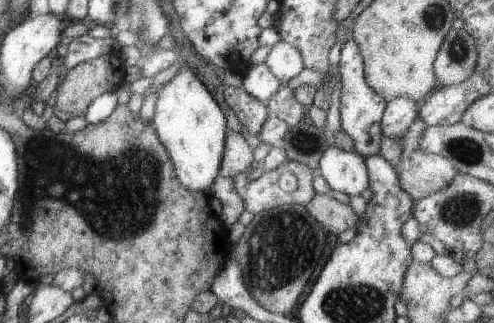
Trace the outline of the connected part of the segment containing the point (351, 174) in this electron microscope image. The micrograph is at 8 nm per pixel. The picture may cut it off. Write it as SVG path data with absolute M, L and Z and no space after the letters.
M328 145L319 160L316 174L323 177L331 191L349 197L359 196L369 185L363 158L357 152L345 152L335 145Z

